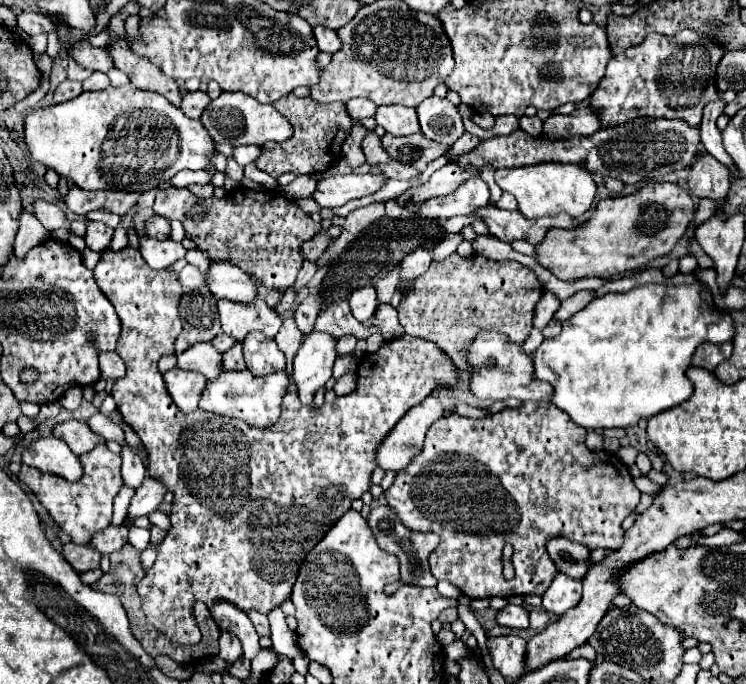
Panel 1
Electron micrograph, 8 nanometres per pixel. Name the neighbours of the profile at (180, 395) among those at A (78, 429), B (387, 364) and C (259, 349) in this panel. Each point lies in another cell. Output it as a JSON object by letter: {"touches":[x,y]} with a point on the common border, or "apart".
{"A":"apart","B":{"touches":[173,401]},"C":"apart"}

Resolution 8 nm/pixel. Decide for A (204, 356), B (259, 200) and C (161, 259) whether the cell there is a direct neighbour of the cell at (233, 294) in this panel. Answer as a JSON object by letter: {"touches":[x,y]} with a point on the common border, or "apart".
{"A":"apart","B":{"touches":[239,268]},"C":"apart"}

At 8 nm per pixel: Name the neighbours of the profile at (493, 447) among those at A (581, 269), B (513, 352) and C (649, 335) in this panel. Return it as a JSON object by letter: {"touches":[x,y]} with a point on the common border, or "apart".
{"A":"apart","B":{"touches":[537,400]},"C":{"touches":[568,416]}}

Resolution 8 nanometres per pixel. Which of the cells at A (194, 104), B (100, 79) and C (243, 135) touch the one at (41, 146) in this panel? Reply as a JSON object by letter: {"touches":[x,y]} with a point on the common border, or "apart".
{"A":{"touches":[187,115]},"B":{"touches":[97,89]},"C":{"touches":[207,130]}}

